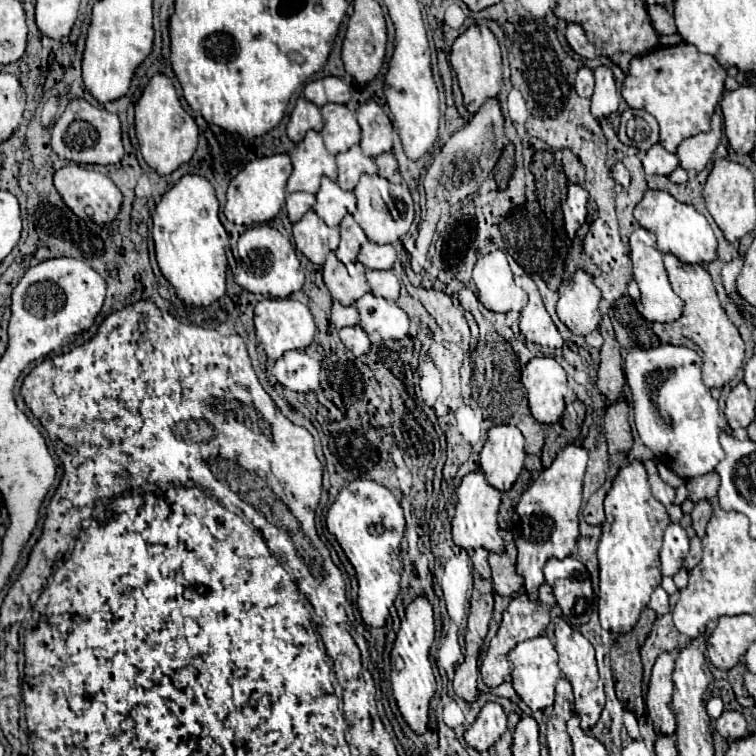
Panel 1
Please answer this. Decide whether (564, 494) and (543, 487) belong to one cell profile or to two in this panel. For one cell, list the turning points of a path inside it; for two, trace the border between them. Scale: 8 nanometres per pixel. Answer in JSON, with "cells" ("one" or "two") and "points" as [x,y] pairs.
{"cells":"one","points":[[553,491]]}

